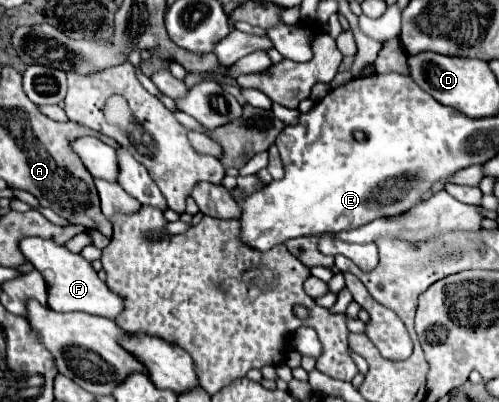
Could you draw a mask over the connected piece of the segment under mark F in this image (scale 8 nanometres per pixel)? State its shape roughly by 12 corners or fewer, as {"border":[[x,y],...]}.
{"border":[[24,238],[56,312],[118,318],[124,310],[88,260]]}

